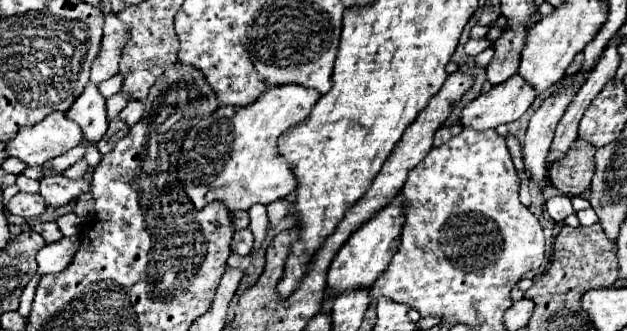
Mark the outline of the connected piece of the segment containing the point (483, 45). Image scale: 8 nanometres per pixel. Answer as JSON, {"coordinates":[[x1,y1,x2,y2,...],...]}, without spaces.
{"coordinates":[[470,38,464,50,466,50,466,54,468,54,468,56,472,56,472,58,474,58,474,56,478,56,480,52,484,52,484,50,486,50,486,48,490,48,490,46,492,46,492,42,490,42,488,38,482,38,482,40,472,40,472,38]]}

